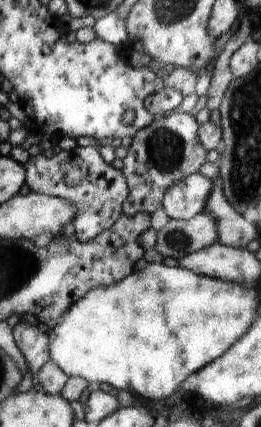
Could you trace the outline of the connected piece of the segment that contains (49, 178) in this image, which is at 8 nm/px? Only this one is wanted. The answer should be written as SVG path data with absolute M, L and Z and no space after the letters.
M78 145L69 151L56 150L51 158L43 153L30 155L24 163L24 172L30 192L68 199L70 205L77 208L72 223L74 236L82 243L90 242L100 232L110 228L123 214L123 204L129 195L124 173L106 163L96 146Z

